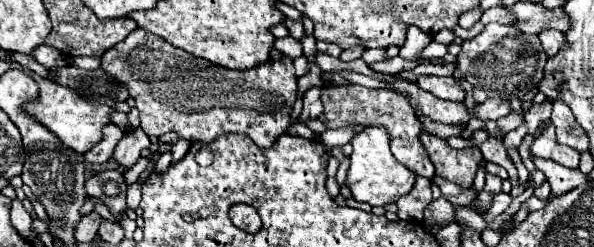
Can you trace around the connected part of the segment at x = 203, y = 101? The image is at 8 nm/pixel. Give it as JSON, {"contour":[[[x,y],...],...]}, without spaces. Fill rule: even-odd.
{"contour":[[[136,28],[130,32],[122,42],[106,50],[102,56],[102,70],[110,76],[114,76],[120,84],[128,88],[128,94],[136,100],[136,108],[140,110],[140,126],[146,134],[166,134],[176,132],[178,138],[188,140],[190,144],[210,144],[218,140],[222,134],[238,132],[246,134],[254,140],[260,148],[270,148],[280,134],[286,134],[288,126],[292,124],[292,106],[296,100],[296,74],[290,58],[282,60],[270,60],[264,66],[258,66],[256,70],[238,72],[228,70],[220,66],[212,66],[212,62],[198,60],[198,64],[188,64],[190,54],[174,48],[164,38]]]}

